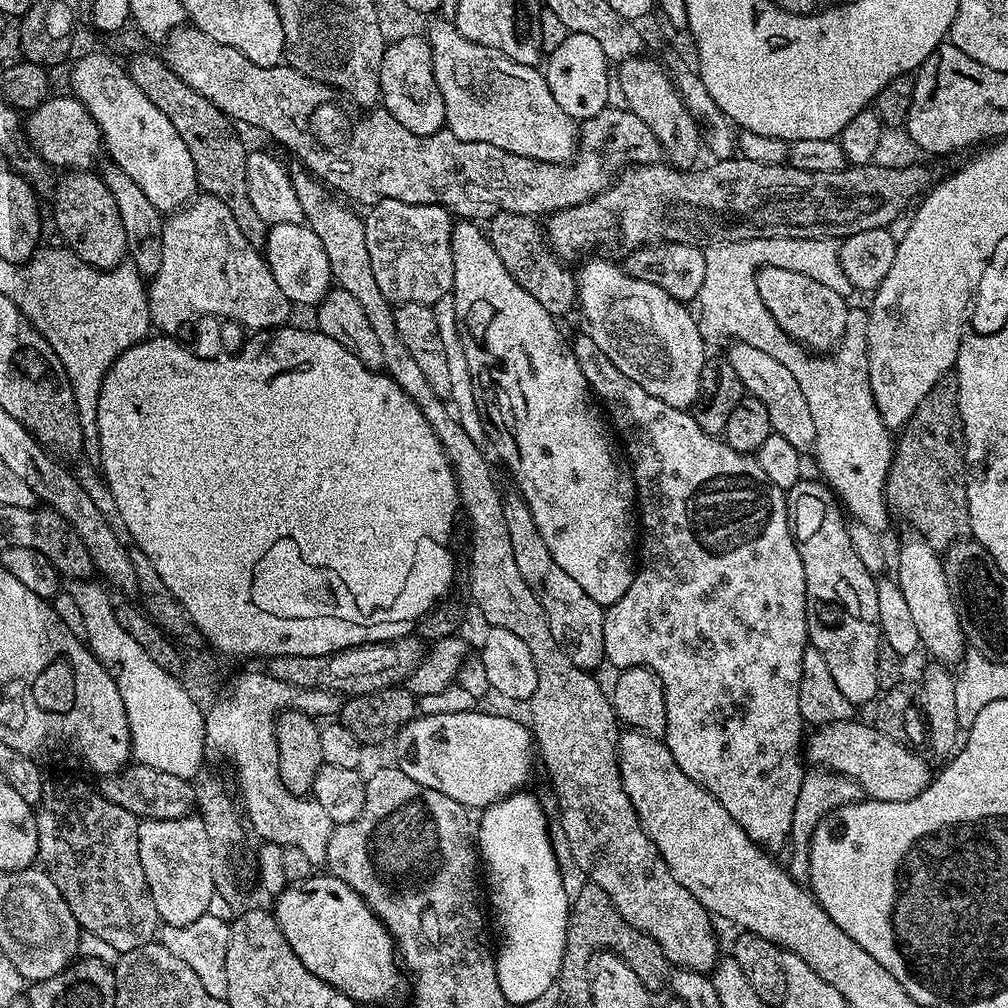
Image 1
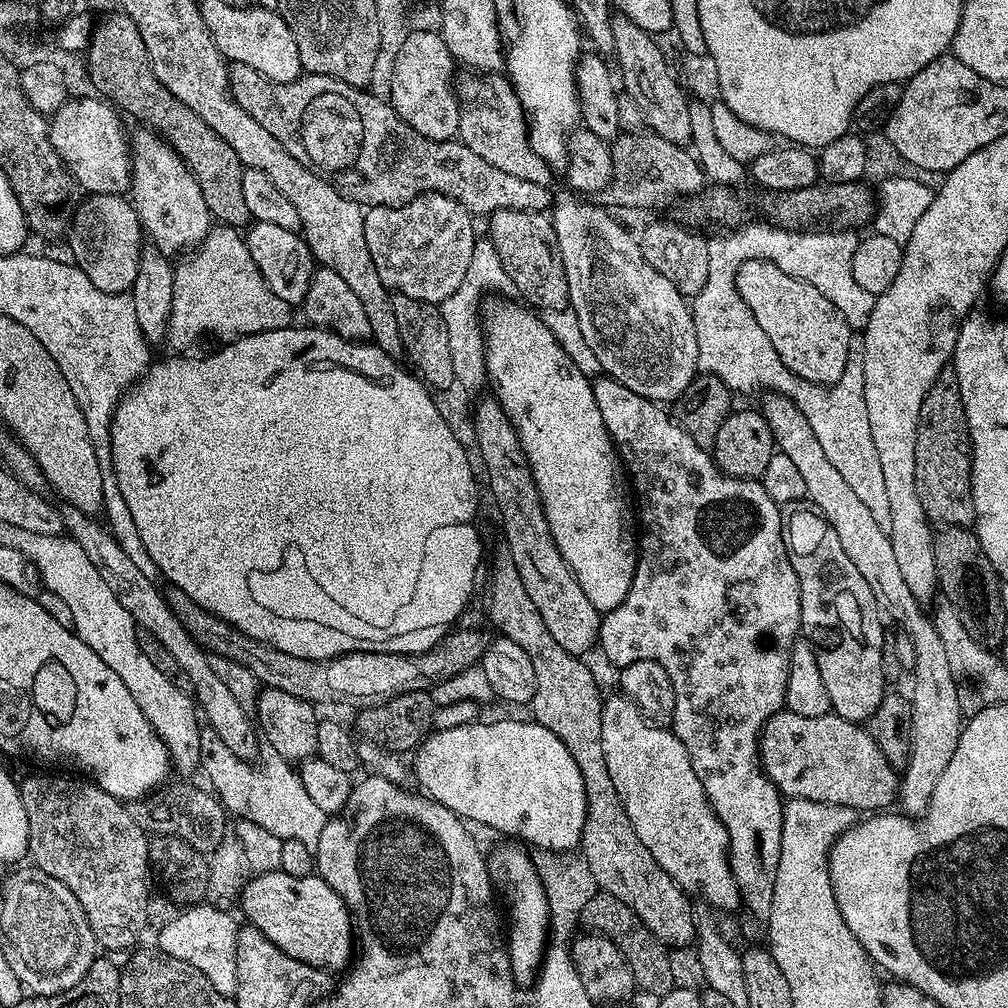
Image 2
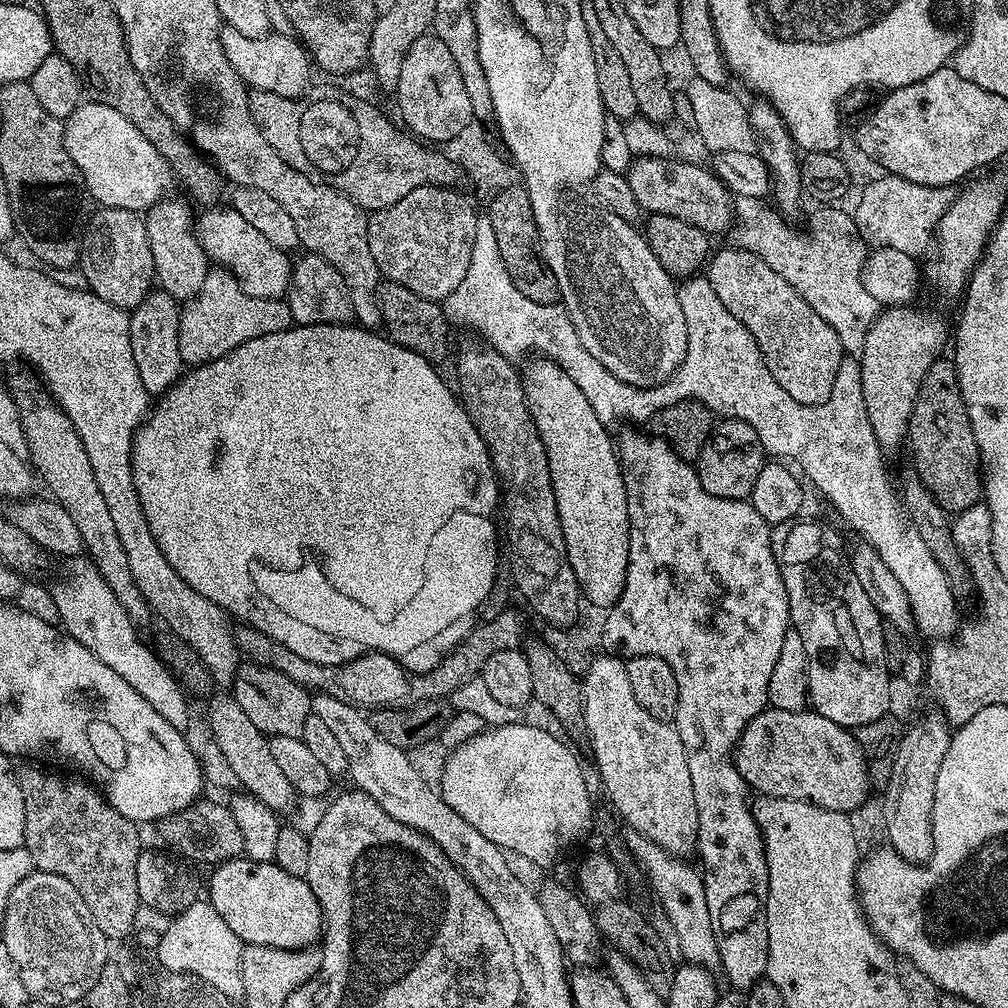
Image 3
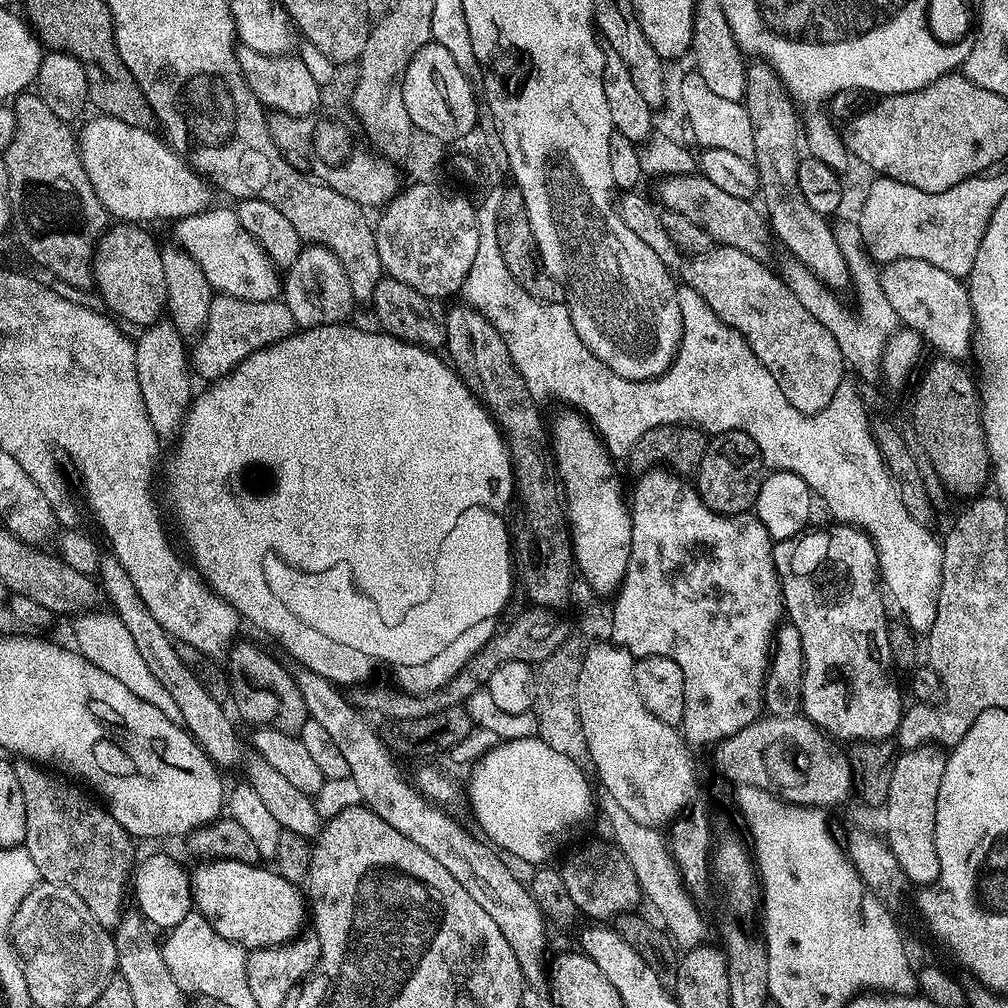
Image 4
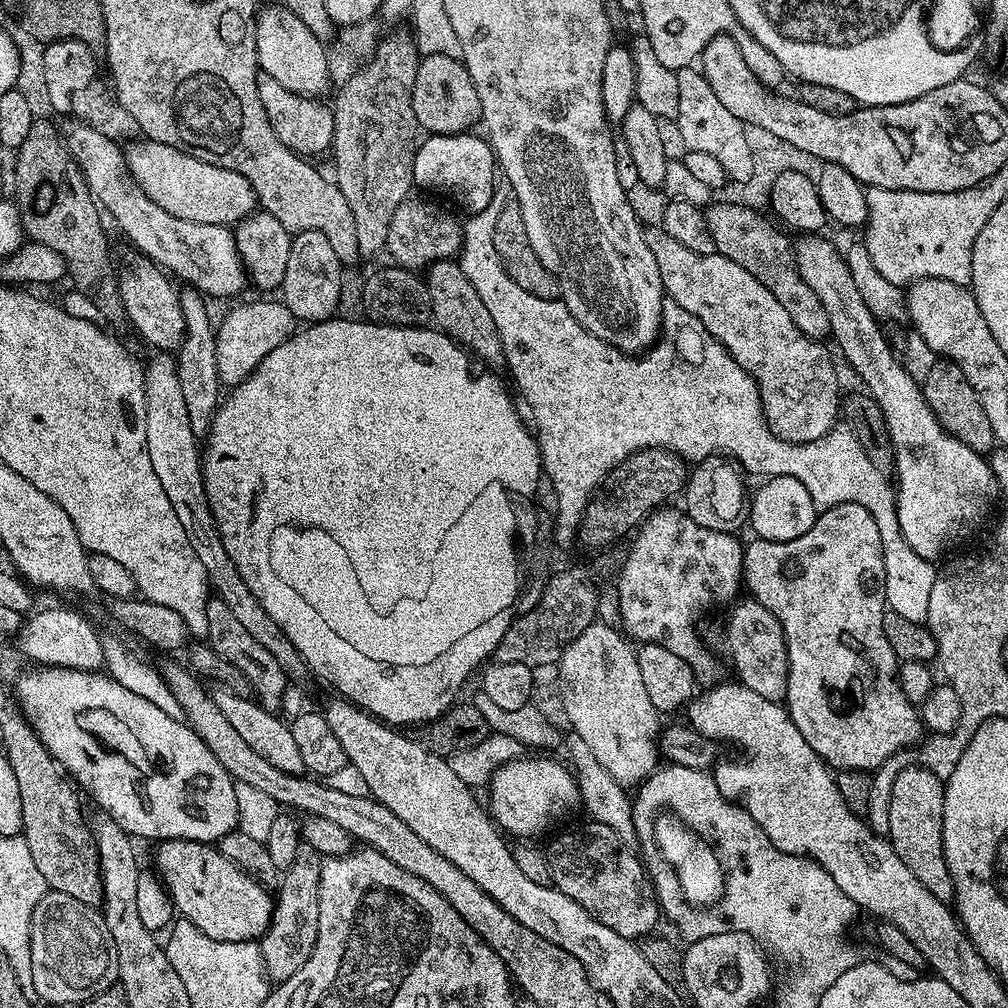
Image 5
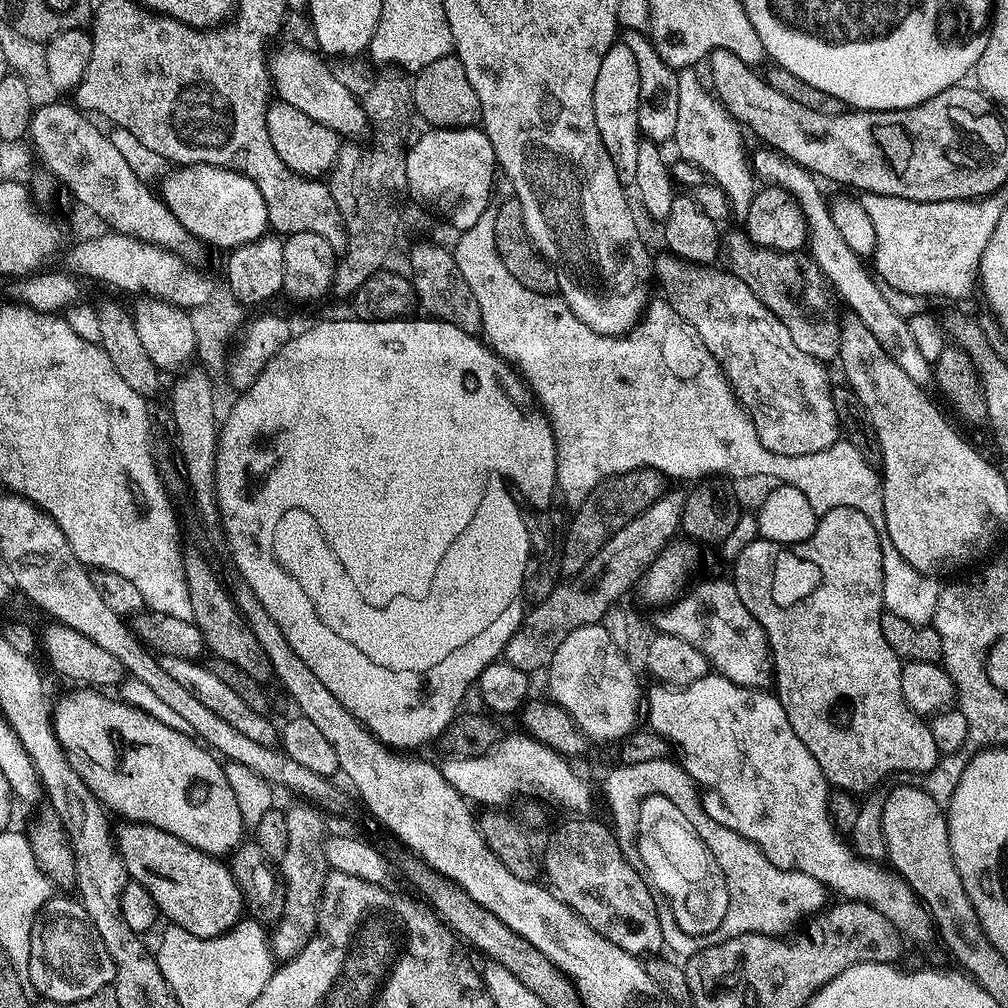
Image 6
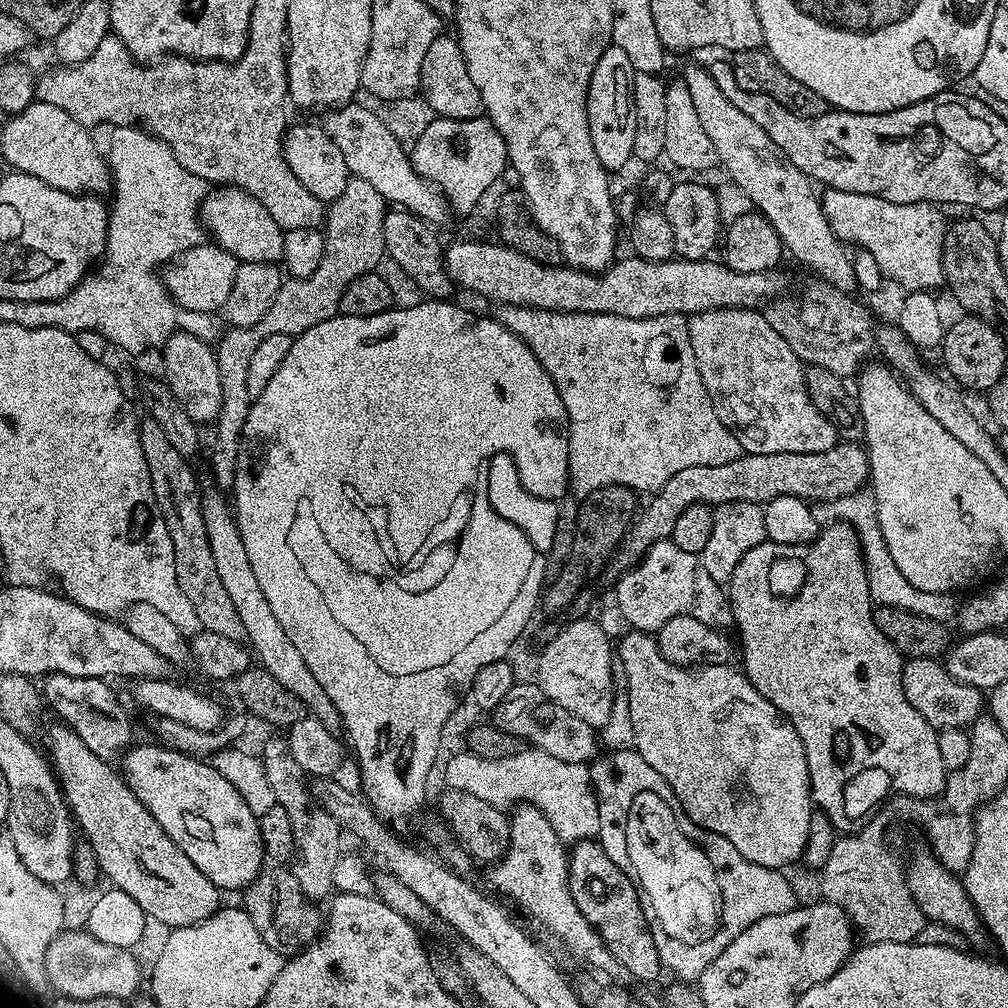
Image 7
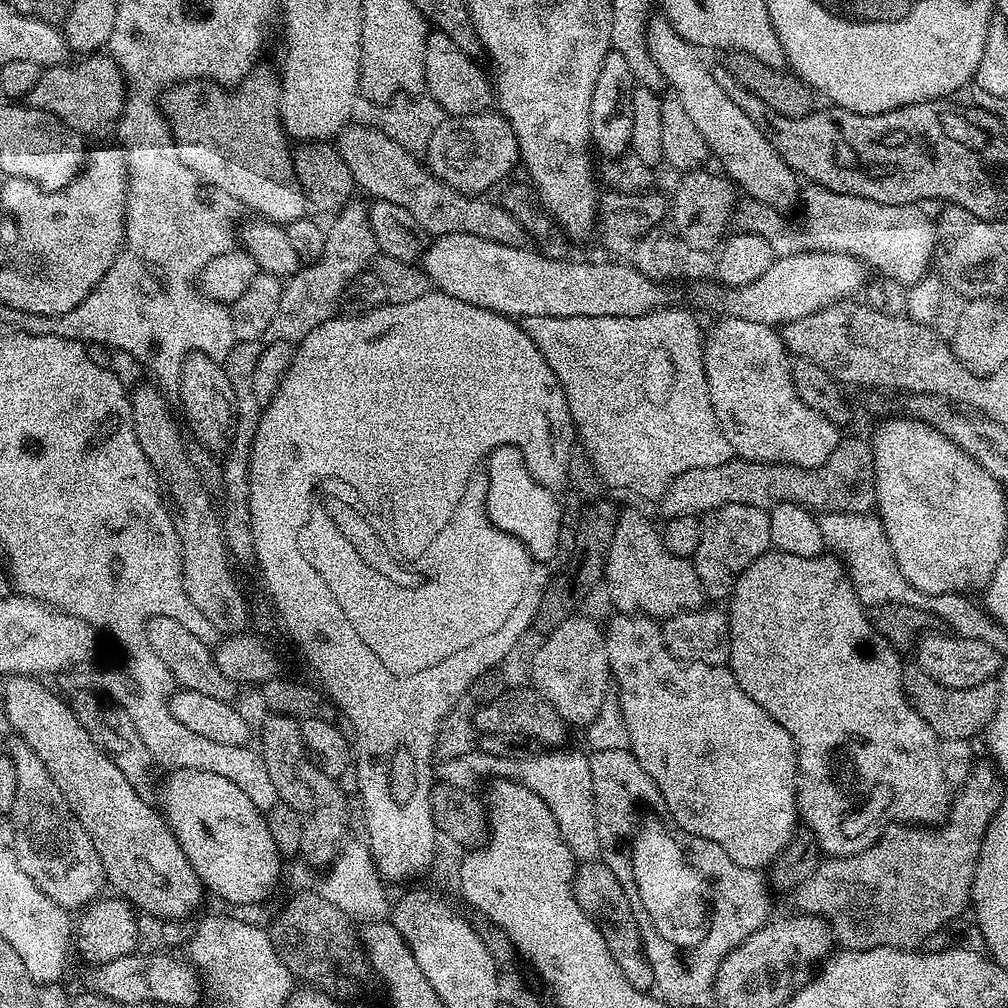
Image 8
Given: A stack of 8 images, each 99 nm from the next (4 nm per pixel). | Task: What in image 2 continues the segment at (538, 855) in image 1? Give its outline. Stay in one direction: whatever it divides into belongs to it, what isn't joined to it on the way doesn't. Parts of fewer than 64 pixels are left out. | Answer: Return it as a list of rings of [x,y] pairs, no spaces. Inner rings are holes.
[[[500,848],[490,856],[490,864],[494,869],[497,881],[508,884],[508,896],[512,899],[512,933],[506,936],[506,947],[512,977],[517,985],[531,985],[536,979],[540,962],[546,951],[546,941],[549,939],[549,908],[547,894],[544,892],[543,882],[539,871],[532,869],[532,860],[520,848]]]

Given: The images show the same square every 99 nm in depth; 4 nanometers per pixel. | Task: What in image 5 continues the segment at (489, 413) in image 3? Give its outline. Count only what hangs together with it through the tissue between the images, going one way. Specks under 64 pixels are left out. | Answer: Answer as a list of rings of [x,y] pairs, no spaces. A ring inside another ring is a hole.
[[[451,259],[429,264],[426,269],[426,283],[432,299],[432,320],[435,327],[452,337],[461,348],[467,348],[475,359],[485,365],[503,365],[504,351],[498,338],[498,330],[494,326],[494,318],[490,318],[490,310],[486,310],[482,298],[478,298],[478,290],[470,286],[470,278],[462,274],[459,263]]]

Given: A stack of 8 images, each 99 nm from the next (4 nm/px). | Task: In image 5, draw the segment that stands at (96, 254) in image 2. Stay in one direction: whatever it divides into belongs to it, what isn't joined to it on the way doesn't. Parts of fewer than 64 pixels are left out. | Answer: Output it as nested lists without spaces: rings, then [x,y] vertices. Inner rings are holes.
[[[147,258],[137,259],[125,272],[119,273],[120,297],[127,323],[156,350],[176,350],[184,340],[184,319],[180,292],[169,273]],[[169,280],[169,281],[168,281]],[[172,284],[173,285],[172,285]]]

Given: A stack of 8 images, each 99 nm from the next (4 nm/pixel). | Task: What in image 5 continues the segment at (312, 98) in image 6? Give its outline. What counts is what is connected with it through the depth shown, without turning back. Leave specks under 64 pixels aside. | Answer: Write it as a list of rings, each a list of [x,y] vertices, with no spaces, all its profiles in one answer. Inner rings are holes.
[[[276,2],[269,8],[261,7],[256,13],[256,49],[258,50],[259,71],[263,75],[275,78],[281,86],[286,86],[286,90],[294,90],[294,94],[299,96],[311,96],[313,98],[323,97],[323,92],[330,87],[326,64],[325,41],[319,40],[316,35],[309,30],[306,22],[298,18],[298,14],[285,8],[283,3]]]

